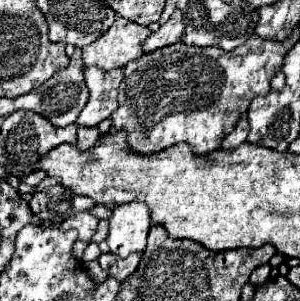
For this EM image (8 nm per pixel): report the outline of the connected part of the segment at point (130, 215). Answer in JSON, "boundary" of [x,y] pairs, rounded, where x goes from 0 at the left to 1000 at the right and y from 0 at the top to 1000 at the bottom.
{"boundary":[[[417,674],[383,688],[377,721],[363,728],[363,787],[357,787],[370,841],[417,860],[450,834],[483,834],[497,754],[503,721],[490,681]]]}

